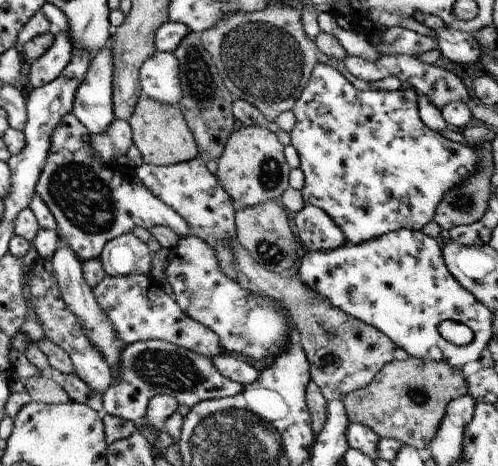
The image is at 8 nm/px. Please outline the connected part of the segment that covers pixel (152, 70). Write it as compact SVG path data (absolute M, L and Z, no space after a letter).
M156 51L139 72L141 95L149 100L178 107L183 98L180 64L173 53Z

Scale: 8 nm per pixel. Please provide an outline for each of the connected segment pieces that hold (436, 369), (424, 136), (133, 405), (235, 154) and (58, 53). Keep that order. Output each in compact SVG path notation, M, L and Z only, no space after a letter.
M415 357L386 363L366 389L350 392L342 399L349 422L364 424L380 438L390 438L417 450L426 449L436 437L449 403L468 396L466 377L461 369L454 369L443 361L422 361Z
M319 63L291 110L296 124L290 132L290 140L305 177L301 191L304 203L324 210L342 230L346 241L354 245L391 231L422 231L433 220L443 197L480 168L472 146L450 141L422 122L419 95L407 85L394 91L373 88L360 91L336 68Z
M151 339L123 348L113 384L103 393L103 408L107 415L115 415L137 424L147 414L150 400L157 395L169 395L178 402L178 405L192 409L200 402L232 397L243 390L244 386L224 377L214 367L212 358L167 341Z
M242 126L228 138L222 155L216 160L215 178L228 197L234 203L244 204L245 208L274 201L289 188L291 169L283 148L276 134L270 130L260 126Z
M55 32L53 46L41 58L34 61L30 68L30 83L34 89L46 87L60 77L72 57L73 45L65 33Z

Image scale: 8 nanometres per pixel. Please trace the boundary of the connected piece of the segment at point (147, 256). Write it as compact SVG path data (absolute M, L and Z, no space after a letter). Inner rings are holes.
M125 233L104 246L99 260L109 276L150 275L152 257L147 244Z

